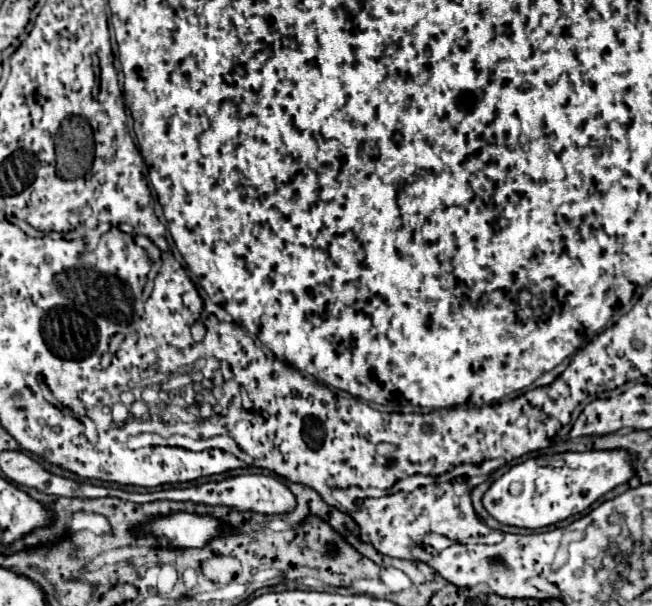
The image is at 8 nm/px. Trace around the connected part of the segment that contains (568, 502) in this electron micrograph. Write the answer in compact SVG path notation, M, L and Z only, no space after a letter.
M586 451L552 455L546 459L528 459L496 479L484 493L482 503L502 525L526 529L548 527L586 511L604 493L620 483L626 483L635 473L628 457L628 451Z

